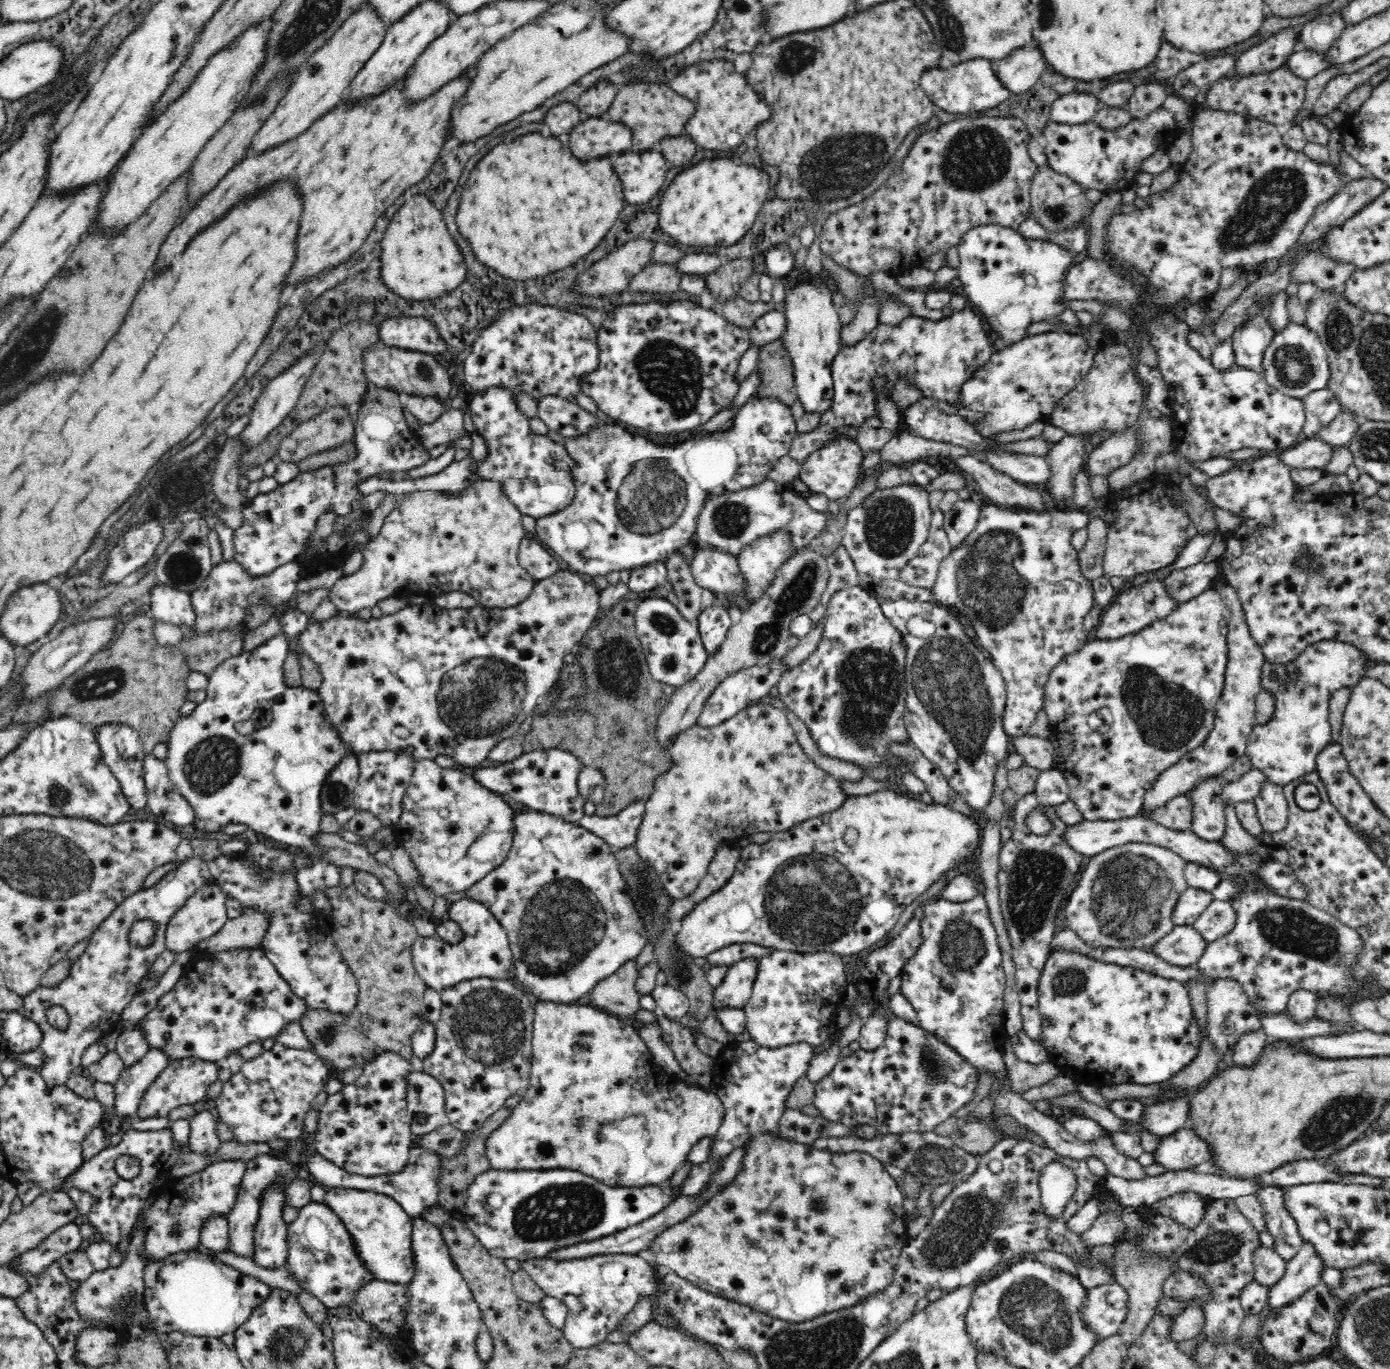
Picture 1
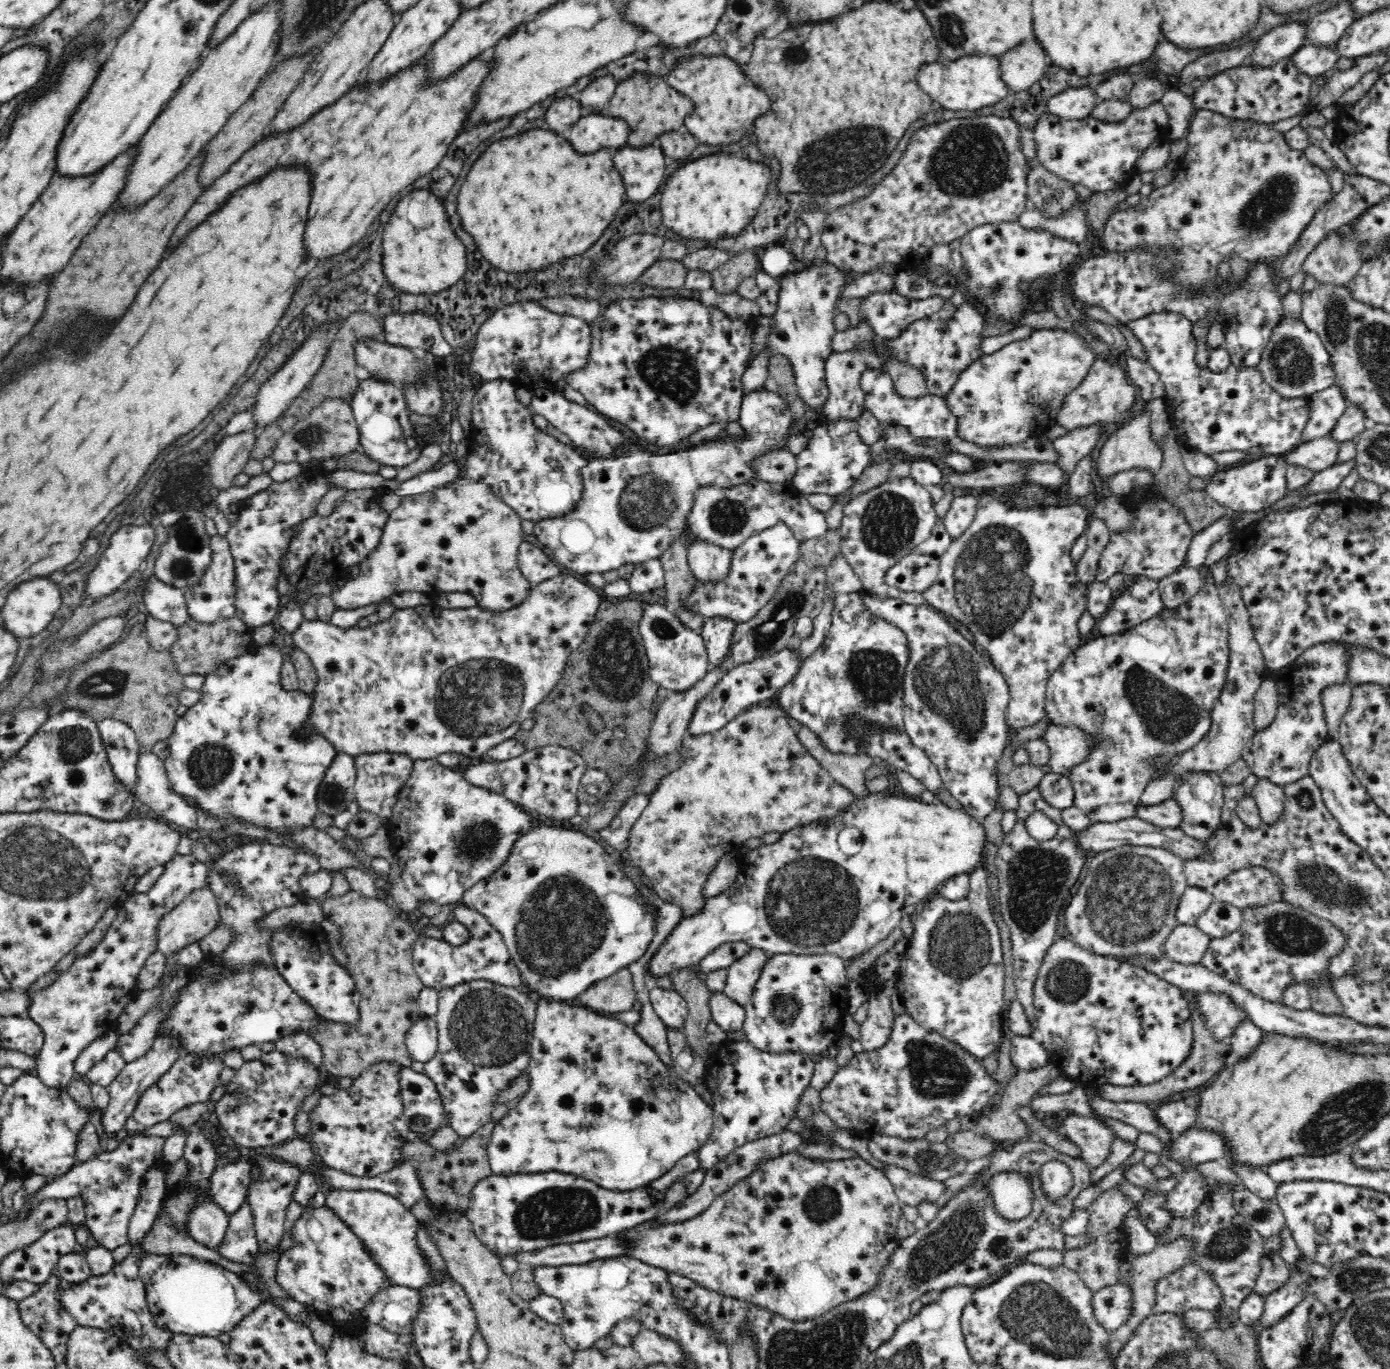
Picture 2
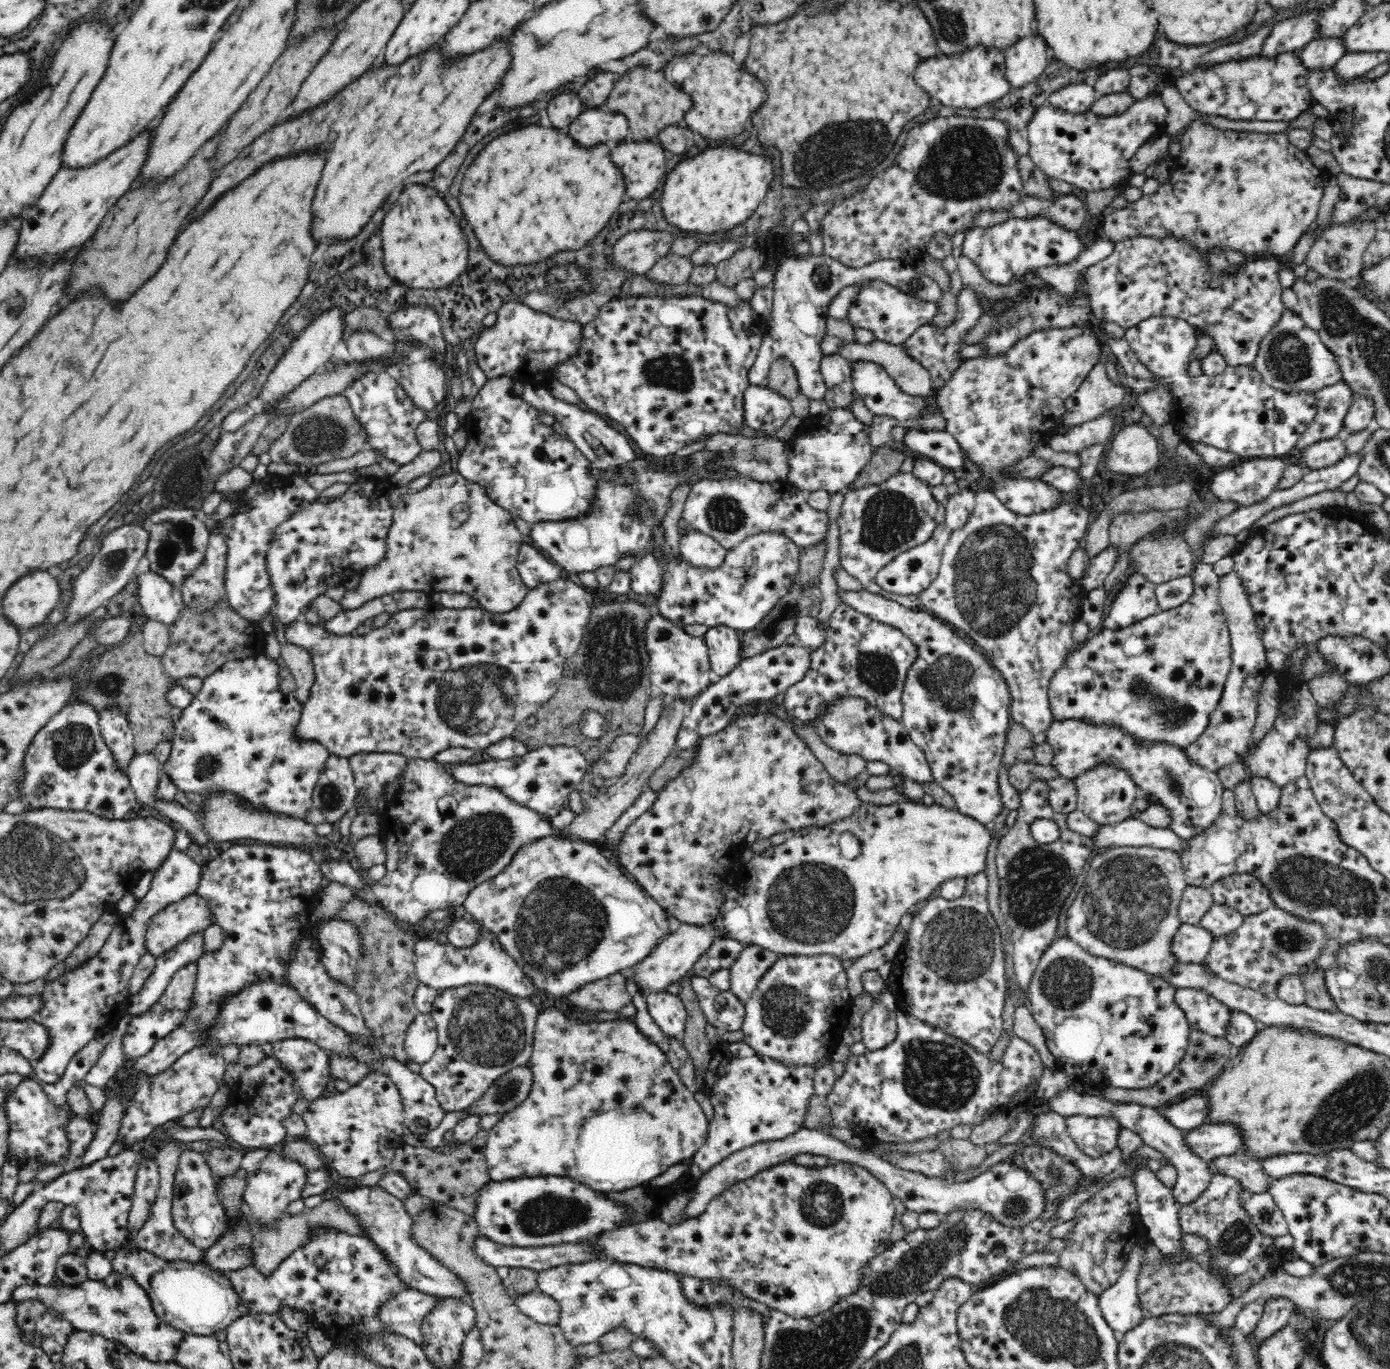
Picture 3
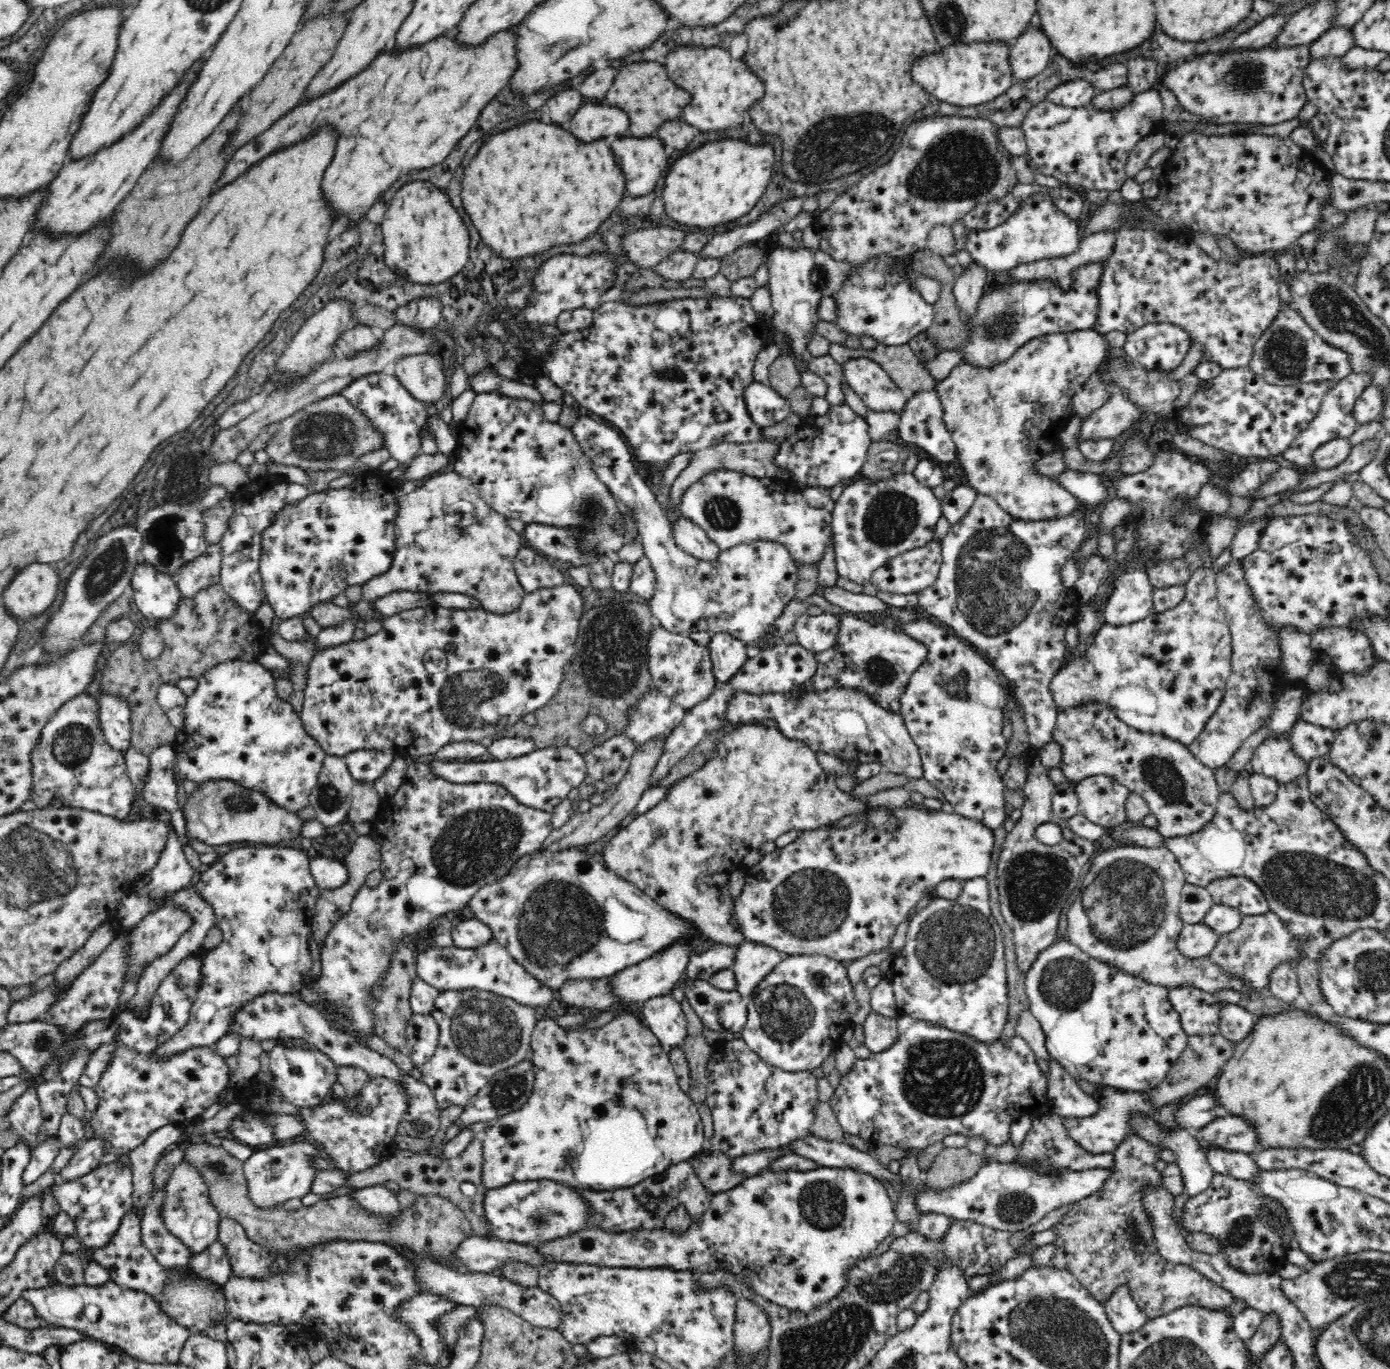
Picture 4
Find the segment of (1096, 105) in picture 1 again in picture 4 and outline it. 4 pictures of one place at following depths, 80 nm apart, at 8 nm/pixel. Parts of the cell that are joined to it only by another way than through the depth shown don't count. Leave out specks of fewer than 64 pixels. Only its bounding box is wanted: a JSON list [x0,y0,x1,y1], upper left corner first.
[1047,79,1096,108]

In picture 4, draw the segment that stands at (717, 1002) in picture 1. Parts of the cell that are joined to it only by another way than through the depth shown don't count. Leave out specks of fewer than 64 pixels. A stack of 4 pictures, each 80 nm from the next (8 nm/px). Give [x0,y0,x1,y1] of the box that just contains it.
[732,940,785,1003]

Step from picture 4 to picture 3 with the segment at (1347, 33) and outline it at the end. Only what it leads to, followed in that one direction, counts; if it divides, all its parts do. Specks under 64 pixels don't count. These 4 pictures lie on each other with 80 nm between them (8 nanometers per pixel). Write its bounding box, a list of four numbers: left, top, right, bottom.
[1300,36,1347,70]

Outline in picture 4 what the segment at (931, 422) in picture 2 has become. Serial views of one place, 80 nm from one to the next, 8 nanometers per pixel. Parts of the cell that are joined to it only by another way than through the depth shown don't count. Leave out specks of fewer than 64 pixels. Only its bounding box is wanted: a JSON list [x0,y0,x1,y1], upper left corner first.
[842,357,908,412]

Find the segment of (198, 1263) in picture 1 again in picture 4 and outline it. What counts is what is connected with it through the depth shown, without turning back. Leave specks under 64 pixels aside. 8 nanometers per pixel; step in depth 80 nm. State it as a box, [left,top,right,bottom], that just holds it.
[91,1208,229,1333]

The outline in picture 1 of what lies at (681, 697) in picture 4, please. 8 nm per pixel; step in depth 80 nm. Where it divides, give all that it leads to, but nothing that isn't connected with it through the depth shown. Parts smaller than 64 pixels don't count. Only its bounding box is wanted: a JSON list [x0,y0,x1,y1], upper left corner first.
[635,598,707,689]

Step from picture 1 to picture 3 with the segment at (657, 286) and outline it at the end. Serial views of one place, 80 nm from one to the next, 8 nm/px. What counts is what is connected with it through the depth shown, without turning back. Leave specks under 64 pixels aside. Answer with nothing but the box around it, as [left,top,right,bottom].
[647,253,693,284]

